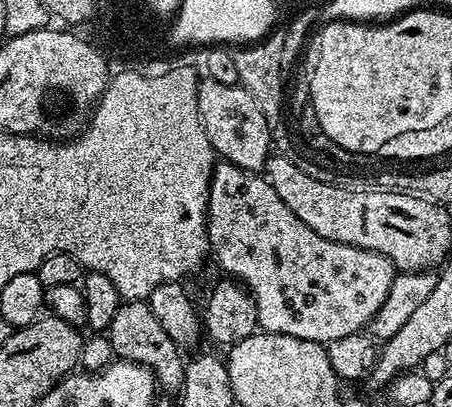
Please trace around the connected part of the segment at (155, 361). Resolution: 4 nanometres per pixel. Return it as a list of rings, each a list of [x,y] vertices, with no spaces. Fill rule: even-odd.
[[[123,301],[105,334],[111,341],[116,358],[143,365],[162,388],[164,385],[167,389],[182,390],[185,357],[179,354],[182,353],[180,346],[175,345],[169,335],[165,335],[165,327],[161,327],[161,322],[157,320],[157,315],[153,315],[147,301]]]

